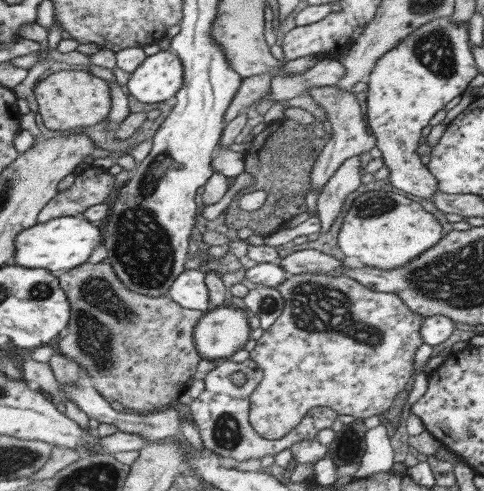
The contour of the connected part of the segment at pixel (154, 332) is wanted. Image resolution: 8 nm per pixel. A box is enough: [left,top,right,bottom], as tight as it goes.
[56,262,205,413]

